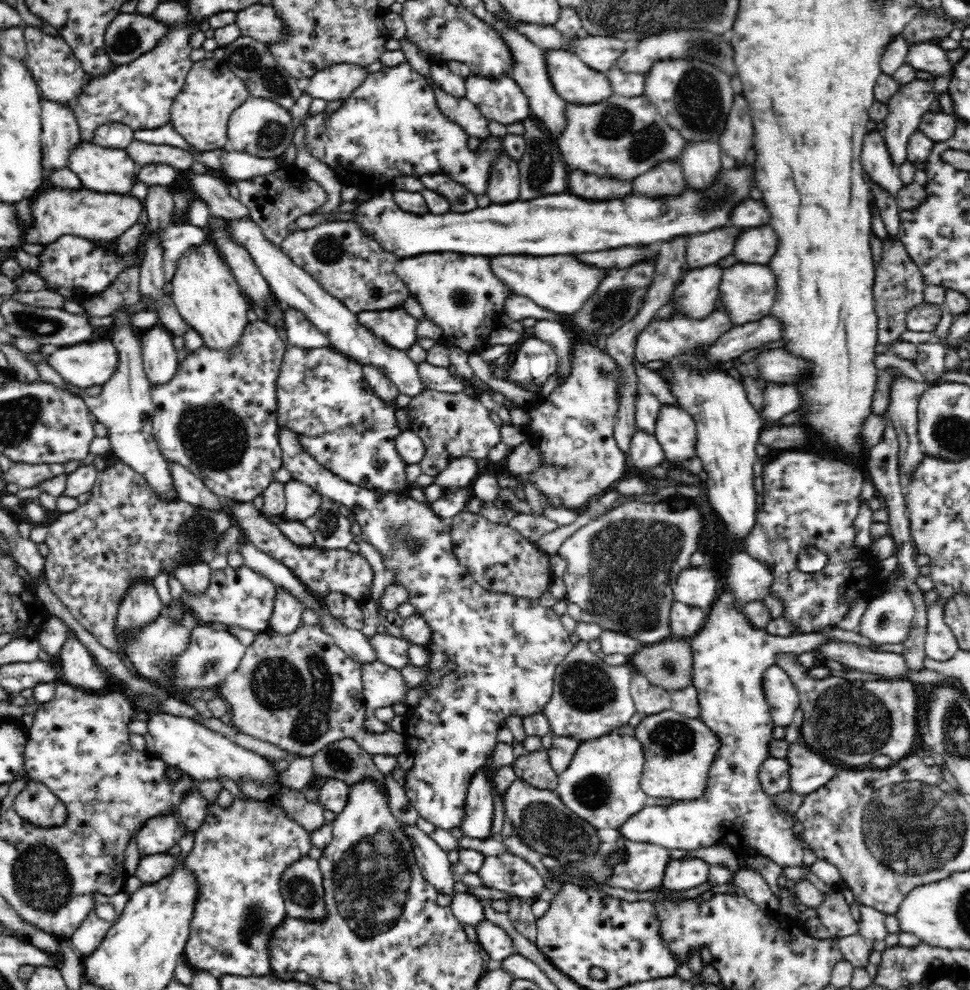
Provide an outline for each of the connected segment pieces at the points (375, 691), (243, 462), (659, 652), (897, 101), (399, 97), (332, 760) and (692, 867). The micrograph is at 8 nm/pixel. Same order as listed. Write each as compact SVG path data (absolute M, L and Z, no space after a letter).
M380 661L364 664L362 676L366 698L366 727L374 732L383 733L388 730L388 724L376 718L375 709L406 704L411 689L397 668L390 668Z
M267 321L250 322L242 336L243 344L232 353L210 350L204 346L176 370L174 378L164 386L152 386L154 414L152 434L168 462L180 463L196 473L200 480L224 501L253 502L272 482L272 472L283 465L279 445L278 393L276 380L280 374L287 340Z
M674 637L660 644L646 645L629 656L628 664L653 686L668 692L692 684L693 650L689 639Z
M914 79L909 84L900 86L899 92L892 96L890 103L887 105L888 117L883 122L886 125L886 130L882 134L890 155L892 155L892 161L896 166L908 159L908 140L914 132L919 131L920 122L929 112L932 102L938 98L936 94L932 93L933 84L934 82L931 80Z
M407 61L399 66L383 66L379 72L369 74L368 79L360 85L360 89L356 90L352 94L351 98L344 101L338 111L334 112L332 117L324 116L324 112L318 116L311 117L307 115L307 117L305 123L308 127L307 139L309 148L312 150L312 153L316 158L319 158L320 161L326 163L328 167L336 172L336 175L340 178L343 184L346 184L347 182L359 184L359 182L364 178L370 178L377 184L385 185L391 182L395 177L400 177L402 174L412 174L417 178L423 174L435 174L449 176L454 180L454 182L461 184L466 188L466 190L468 190L468 192L474 194L474 197L484 196L487 195L486 190L488 190L488 178L490 177L492 168L494 168L494 162L496 162L496 158L498 158L500 154L505 153L503 138L492 136L491 134L484 140L481 140L481 143L476 150L472 150L472 148L468 146L469 135L460 128L456 122L452 122L442 115L442 112L438 109L436 97L434 97L434 91L432 91L430 84L428 84L428 81L426 81L426 79L424 79L424 77L422 77L422 75L420 75Z
M351 738L333 742L311 757L313 762L312 781L314 777L322 775L332 780L341 780L350 787L352 784L358 784L358 782L364 782L364 780L371 780L379 790L387 792L386 784L388 784L388 780L386 778L389 774L381 772L374 765L372 757L373 755L364 752Z
M694 857L670 859L663 878L663 888L674 892L686 892L709 882L710 865Z

